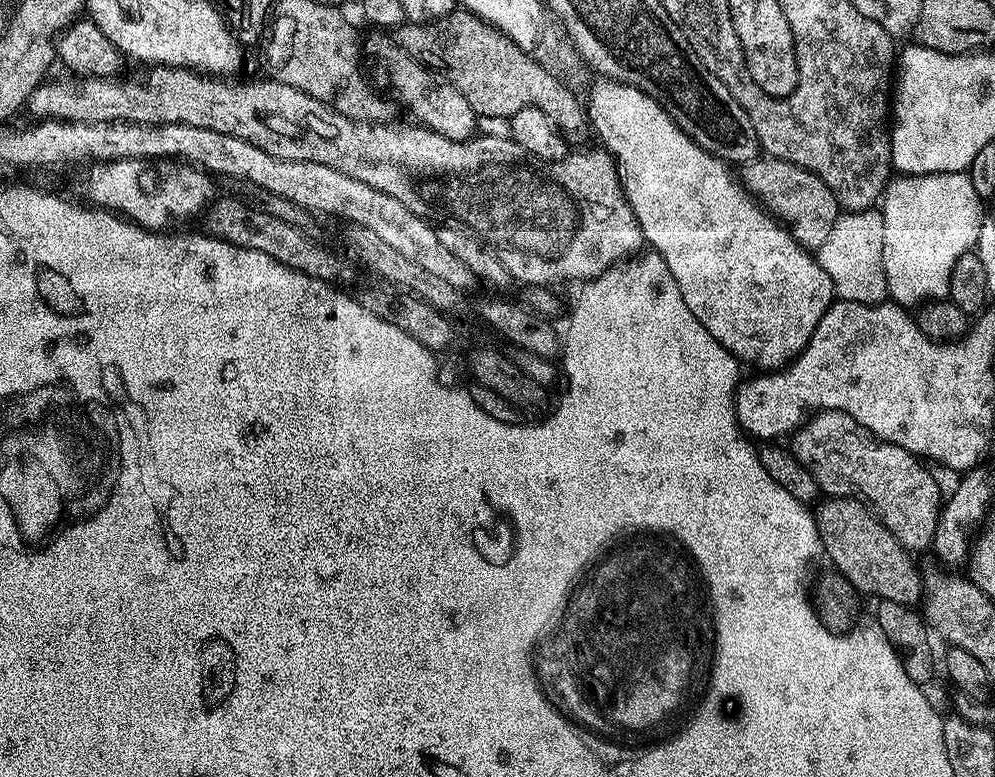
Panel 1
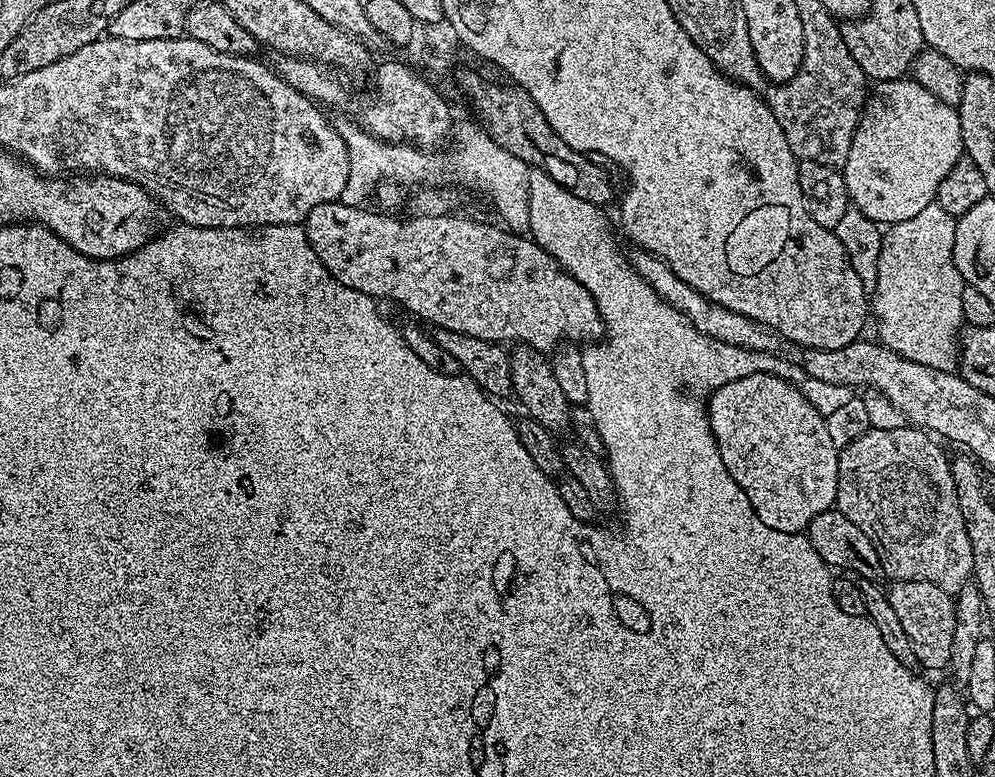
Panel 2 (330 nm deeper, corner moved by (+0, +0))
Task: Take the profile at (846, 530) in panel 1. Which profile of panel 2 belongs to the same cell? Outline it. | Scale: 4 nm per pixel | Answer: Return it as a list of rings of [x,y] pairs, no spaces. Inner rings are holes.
[[[897,580],[891,587],[887,589],[888,601],[902,622],[902,630],[906,630],[912,660],[924,668],[947,669],[952,658],[950,646],[954,646],[955,599],[925,580]]]

